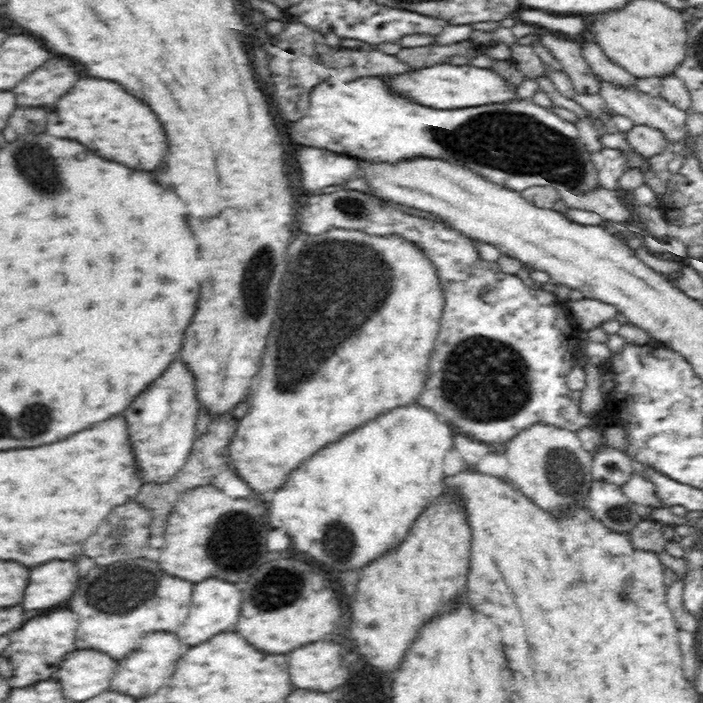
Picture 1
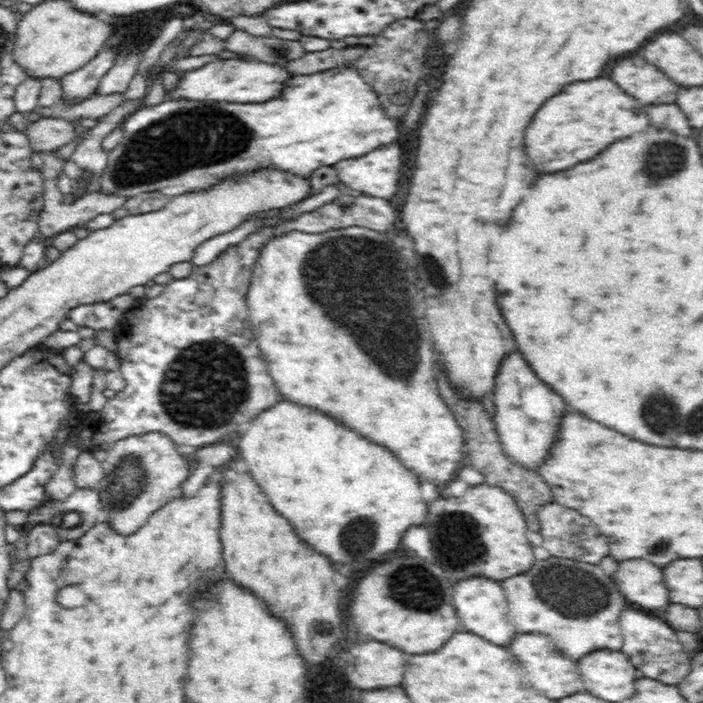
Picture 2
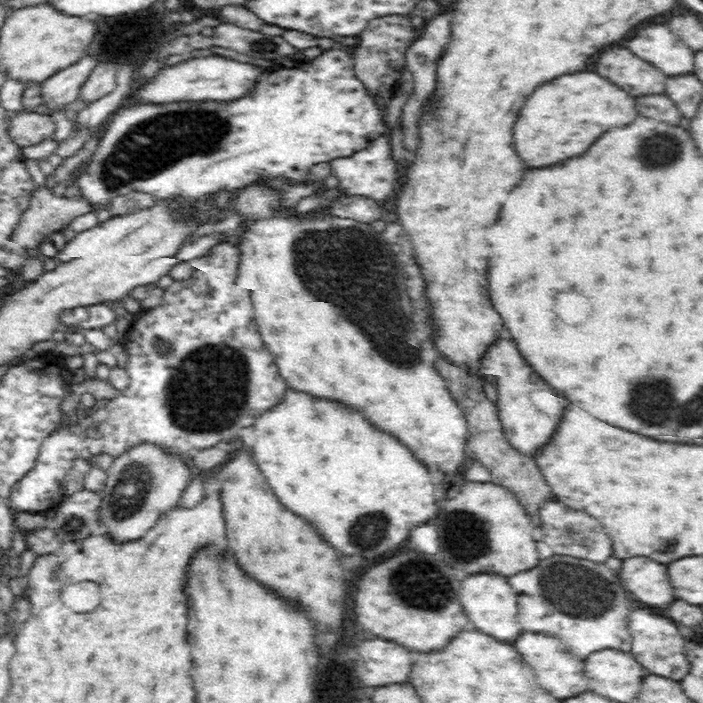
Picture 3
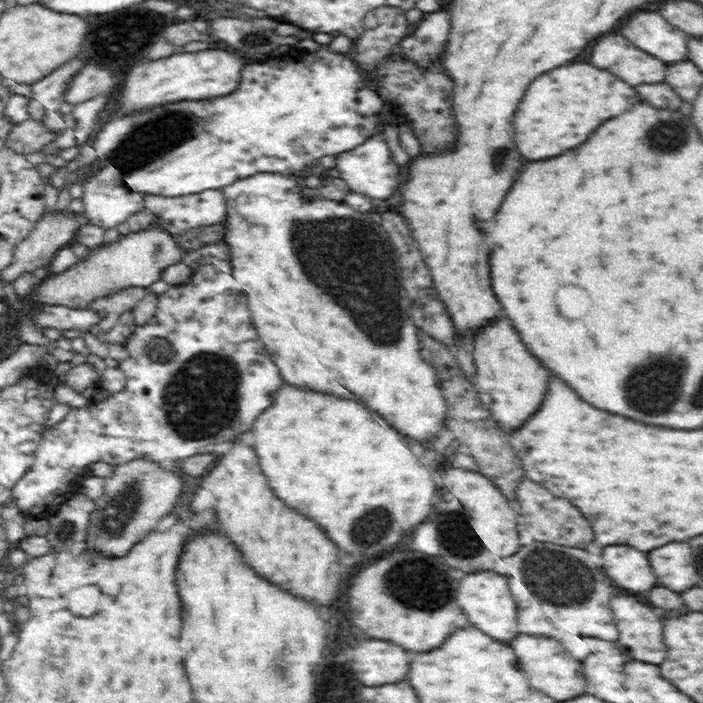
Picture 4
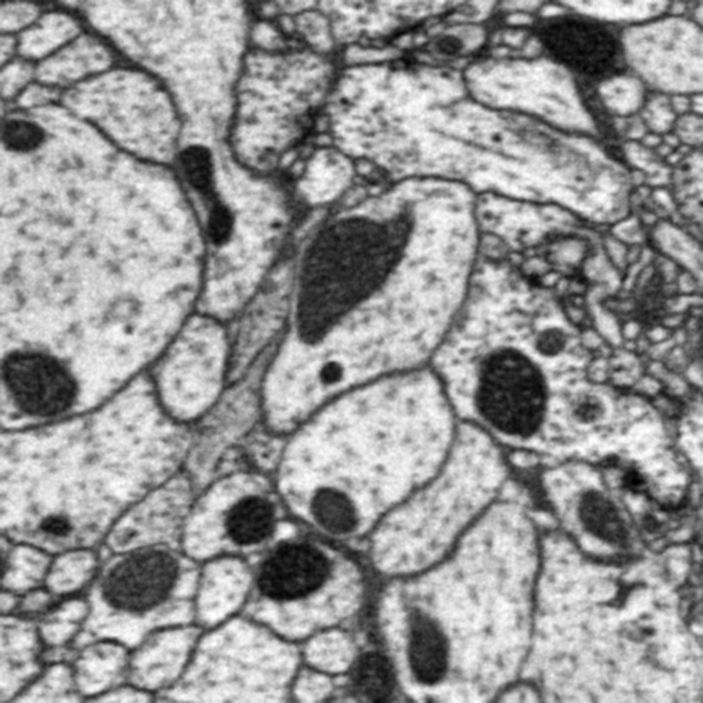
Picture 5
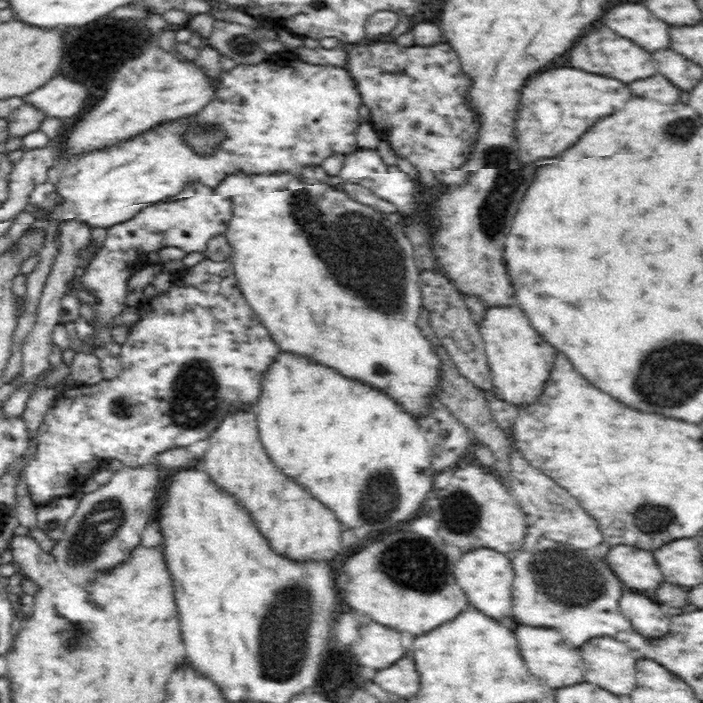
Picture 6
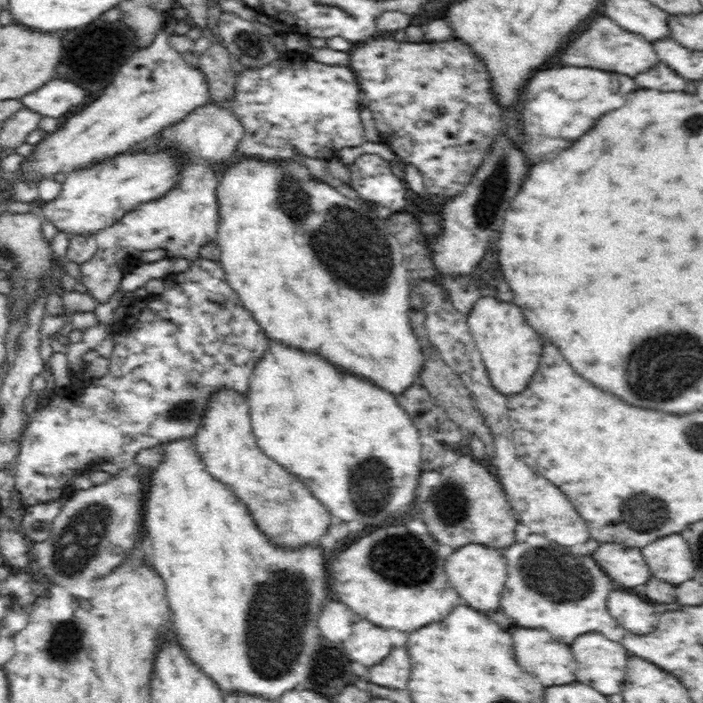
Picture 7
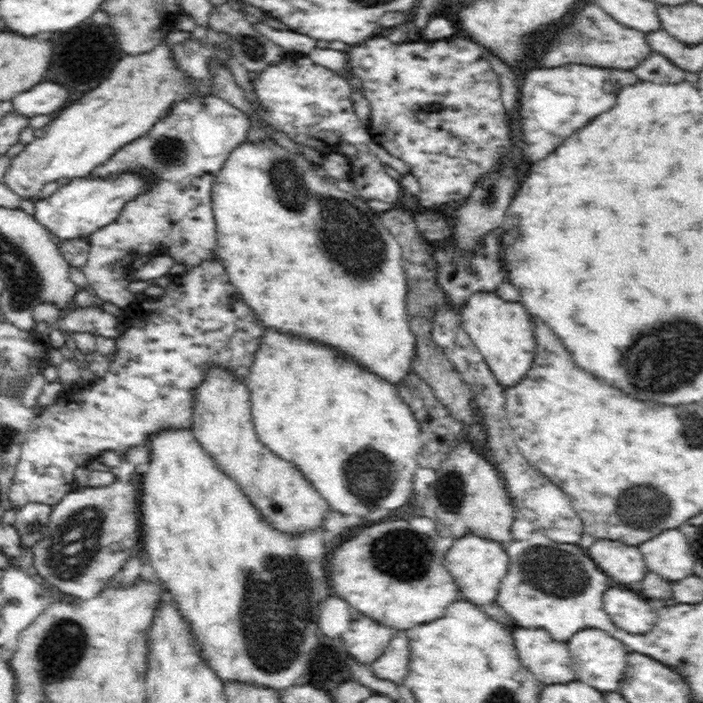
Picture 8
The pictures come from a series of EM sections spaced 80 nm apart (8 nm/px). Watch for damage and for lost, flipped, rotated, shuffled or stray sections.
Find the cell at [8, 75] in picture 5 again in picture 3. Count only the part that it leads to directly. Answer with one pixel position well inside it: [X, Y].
[687, 91]

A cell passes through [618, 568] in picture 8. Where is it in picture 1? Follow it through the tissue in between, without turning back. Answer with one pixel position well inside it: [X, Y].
[48, 584]

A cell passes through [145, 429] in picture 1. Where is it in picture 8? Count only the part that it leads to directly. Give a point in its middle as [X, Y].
[502, 331]

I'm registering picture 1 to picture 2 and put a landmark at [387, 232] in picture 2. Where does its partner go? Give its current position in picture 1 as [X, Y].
[308, 228]

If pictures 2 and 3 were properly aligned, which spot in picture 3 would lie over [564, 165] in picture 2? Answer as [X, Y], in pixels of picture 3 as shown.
[556, 163]

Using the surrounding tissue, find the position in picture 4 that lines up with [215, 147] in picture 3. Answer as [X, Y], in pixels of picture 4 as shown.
[216, 142]

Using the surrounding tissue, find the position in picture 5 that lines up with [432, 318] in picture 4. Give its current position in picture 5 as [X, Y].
[263, 325]

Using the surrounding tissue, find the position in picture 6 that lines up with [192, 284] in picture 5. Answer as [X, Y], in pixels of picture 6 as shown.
[518, 283]

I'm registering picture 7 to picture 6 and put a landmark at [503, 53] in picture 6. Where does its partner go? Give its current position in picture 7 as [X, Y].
[511, 52]

